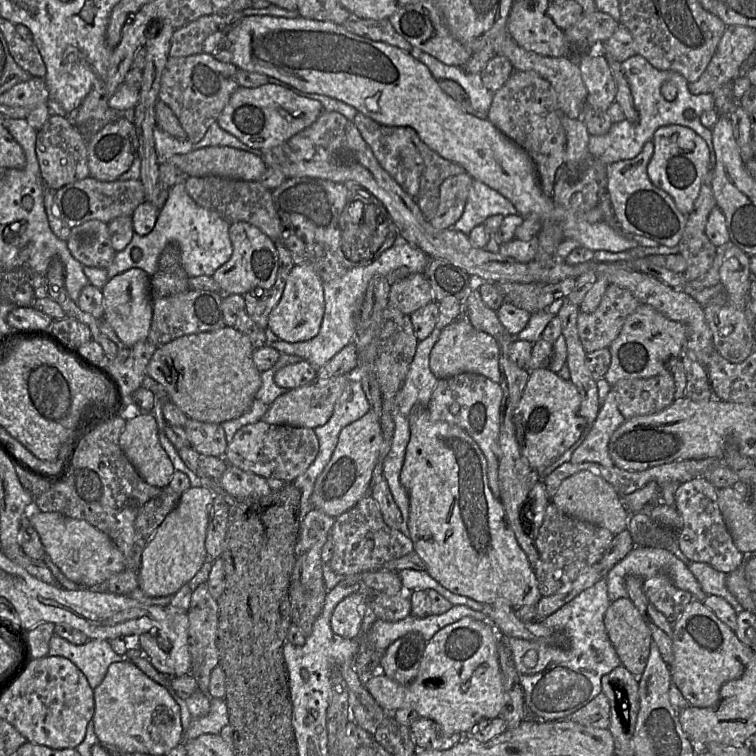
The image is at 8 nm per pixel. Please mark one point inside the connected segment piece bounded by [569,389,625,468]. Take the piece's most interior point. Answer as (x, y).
(595, 447)

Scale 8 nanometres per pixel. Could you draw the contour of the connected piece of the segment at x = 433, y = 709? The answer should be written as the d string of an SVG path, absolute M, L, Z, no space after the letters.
M464 617L440 629L427 642L419 671L411 683L401 685L381 672L376 672L363 679L363 683L384 710L394 712L401 708L411 708L417 712L419 717L434 721L443 734L461 733L465 735L481 721L499 717L504 706L503 680L498 660L498 633L489 621Z

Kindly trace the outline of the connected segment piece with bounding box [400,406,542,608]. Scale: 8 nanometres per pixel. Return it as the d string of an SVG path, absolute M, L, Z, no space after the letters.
M414 406L409 424L410 440L400 482L409 495L409 538L425 562L426 572L450 592L480 603L536 606L542 596L534 569L515 538L502 502L490 489L487 460L477 443L462 428L433 420L428 407Z

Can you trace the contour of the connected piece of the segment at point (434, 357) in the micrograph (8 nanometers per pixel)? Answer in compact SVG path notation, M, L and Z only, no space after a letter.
M459 317L441 330L439 339L430 353L430 369L437 379L474 373L500 385L499 346L490 334L476 329L467 318Z

